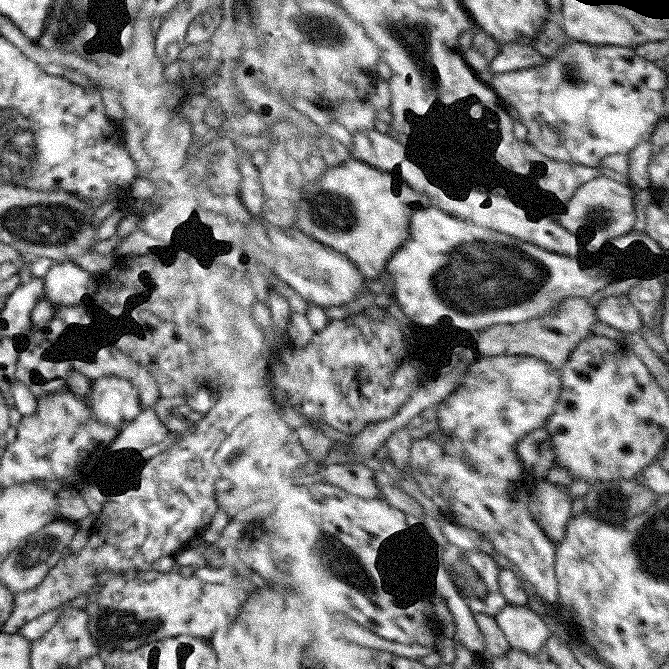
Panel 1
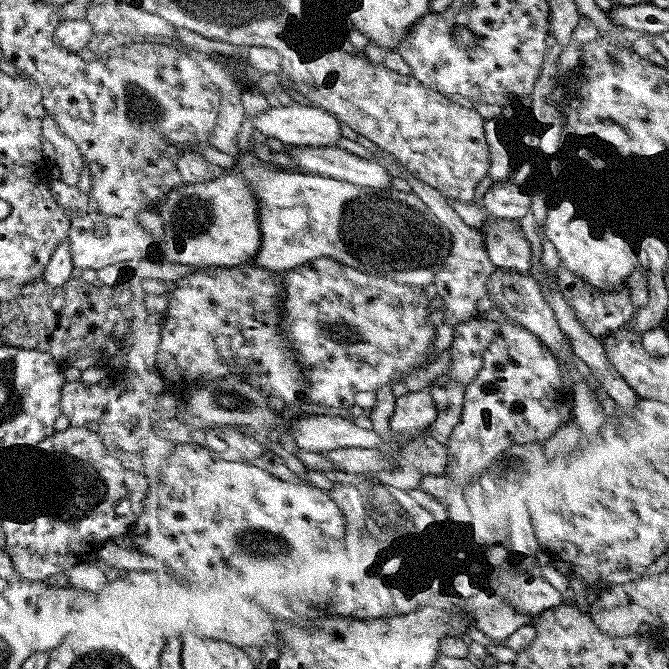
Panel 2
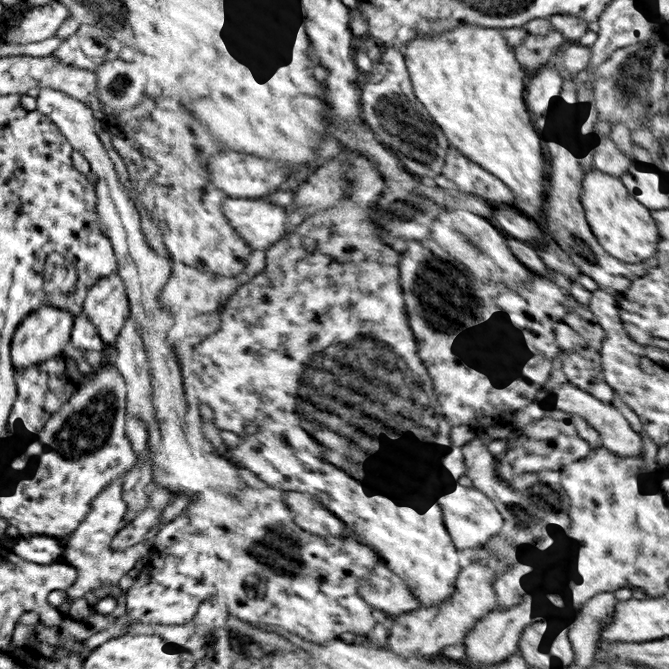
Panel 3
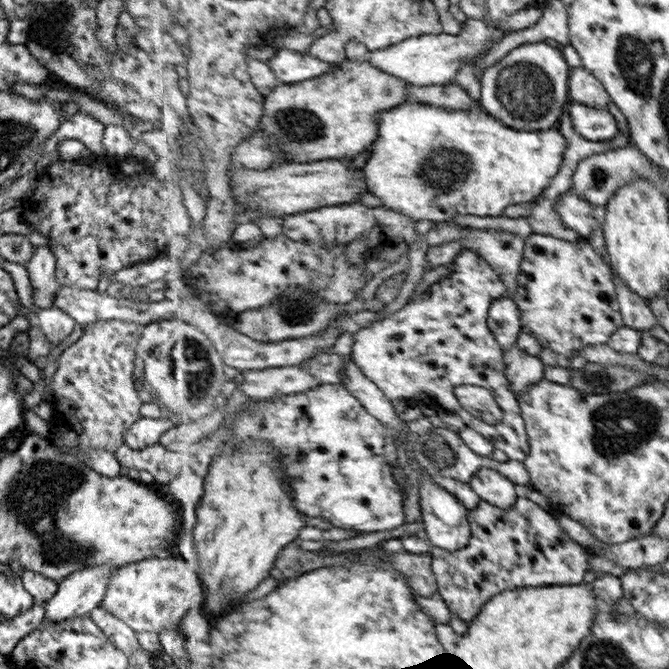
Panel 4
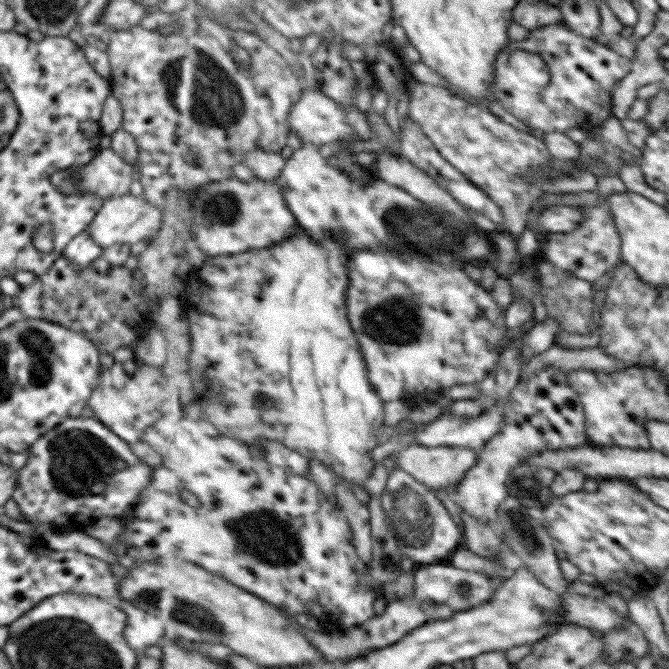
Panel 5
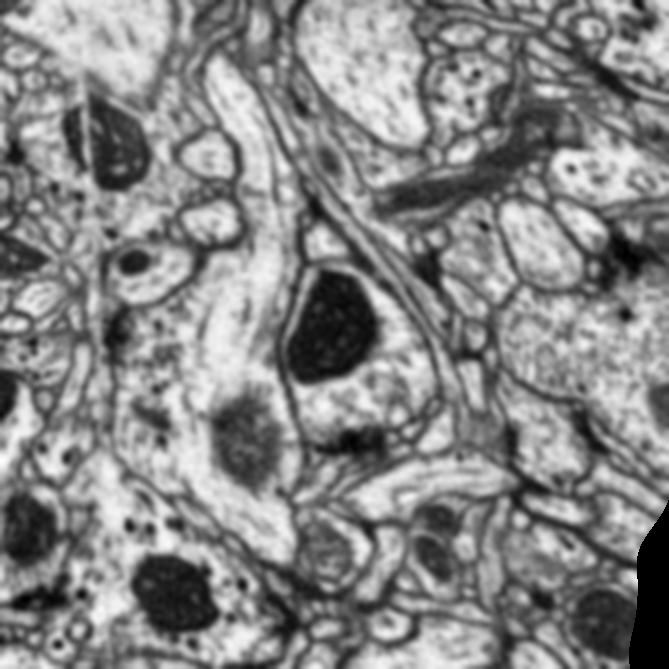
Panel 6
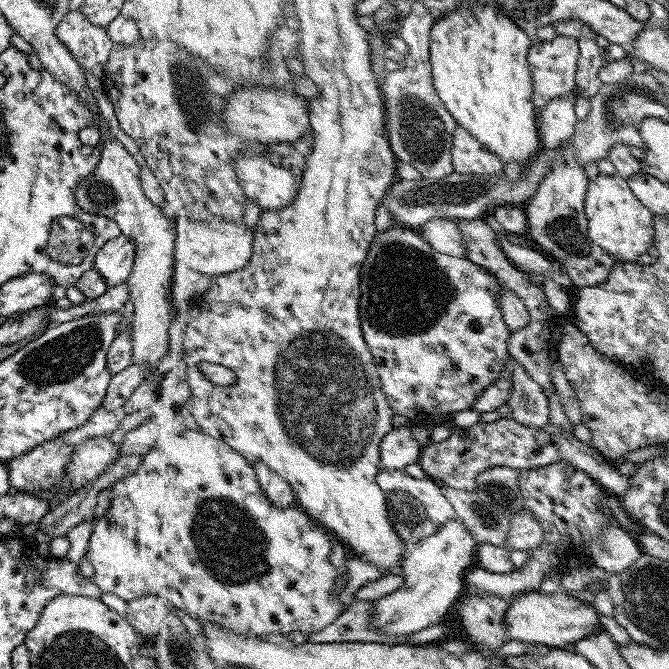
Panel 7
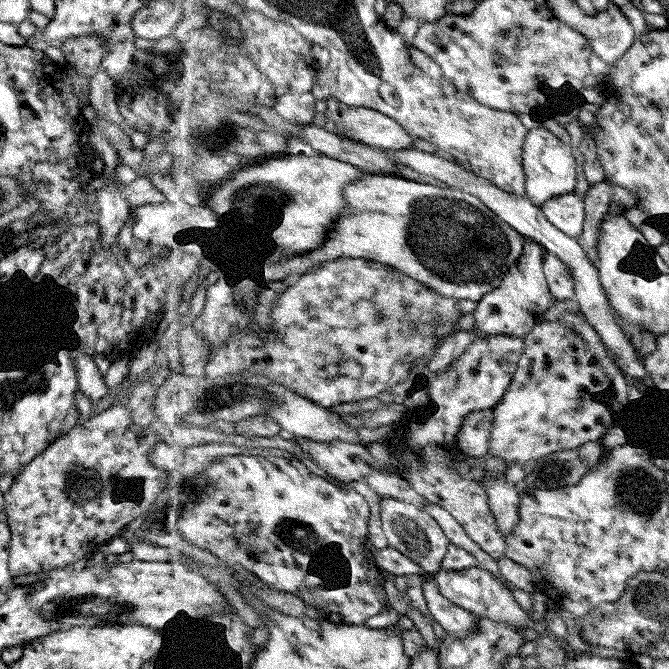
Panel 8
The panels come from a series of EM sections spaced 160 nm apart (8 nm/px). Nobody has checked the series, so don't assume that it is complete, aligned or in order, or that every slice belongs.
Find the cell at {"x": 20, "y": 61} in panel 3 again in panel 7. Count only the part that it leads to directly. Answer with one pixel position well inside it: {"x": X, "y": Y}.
{"x": 92, "y": 47}

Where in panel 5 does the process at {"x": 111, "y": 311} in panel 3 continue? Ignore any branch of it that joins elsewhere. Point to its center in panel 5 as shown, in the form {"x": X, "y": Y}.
{"x": 127, "y": 219}

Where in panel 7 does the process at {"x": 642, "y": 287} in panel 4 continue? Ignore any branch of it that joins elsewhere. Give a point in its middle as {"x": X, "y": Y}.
{"x": 619, "y": 221}

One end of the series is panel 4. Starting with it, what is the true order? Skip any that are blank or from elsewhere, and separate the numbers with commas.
4, 1, 8, 2, 5, 6, 7, 3

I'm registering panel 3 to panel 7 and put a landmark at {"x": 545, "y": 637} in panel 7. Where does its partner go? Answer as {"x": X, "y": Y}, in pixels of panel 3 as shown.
{"x": 601, "y": 647}

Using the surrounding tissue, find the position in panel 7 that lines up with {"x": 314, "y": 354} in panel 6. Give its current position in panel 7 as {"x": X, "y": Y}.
{"x": 378, "y": 323}

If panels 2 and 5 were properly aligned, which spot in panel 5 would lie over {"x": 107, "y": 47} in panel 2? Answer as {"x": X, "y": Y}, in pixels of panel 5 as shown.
{"x": 180, "y": 25}

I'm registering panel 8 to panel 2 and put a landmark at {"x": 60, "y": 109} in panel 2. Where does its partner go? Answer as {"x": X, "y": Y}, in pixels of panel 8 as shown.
{"x": 118, "y": 91}

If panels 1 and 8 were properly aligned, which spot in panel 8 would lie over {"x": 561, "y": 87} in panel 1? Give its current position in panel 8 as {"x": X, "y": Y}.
{"x": 473, "y": 29}

